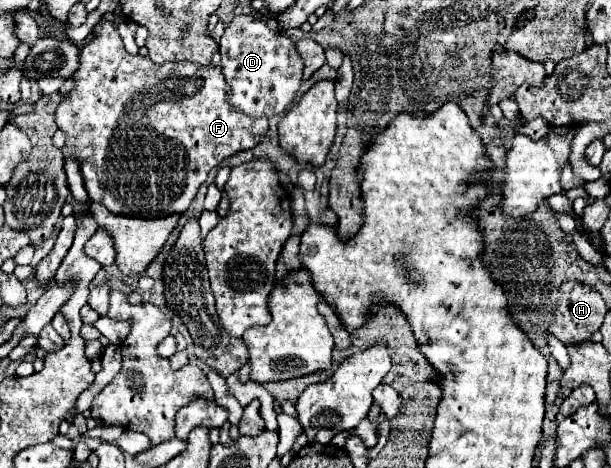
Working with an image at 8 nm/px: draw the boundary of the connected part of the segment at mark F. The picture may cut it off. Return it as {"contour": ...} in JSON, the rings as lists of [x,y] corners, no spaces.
{"contour":[[[102,20],[96,26],[94,38],[88,40],[88,44],[80,50],[80,68],[76,70],[76,74],[72,76],[76,82],[76,88],[68,94],[68,98],[60,104],[60,110],[56,110],[56,122],[58,128],[66,132],[66,146],[62,148],[62,154],[74,156],[80,160],[80,172],[84,176],[86,182],[86,190],[92,202],[98,202],[102,206],[106,206],[112,214],[118,216],[130,216],[130,218],[166,218],[170,214],[182,214],[188,210],[188,206],[192,204],[198,188],[204,184],[208,172],[212,168],[216,168],[222,160],[242,152],[242,150],[250,150],[252,146],[260,144],[266,138],[268,132],[268,118],[250,118],[246,114],[242,114],[240,110],[236,110],[230,102],[228,102],[228,84],[224,80],[222,68],[208,64],[192,64],[192,62],[164,62],[164,64],[154,64],[150,58],[140,56],[140,54],[128,54],[122,38],[118,34],[116,24]]]}

